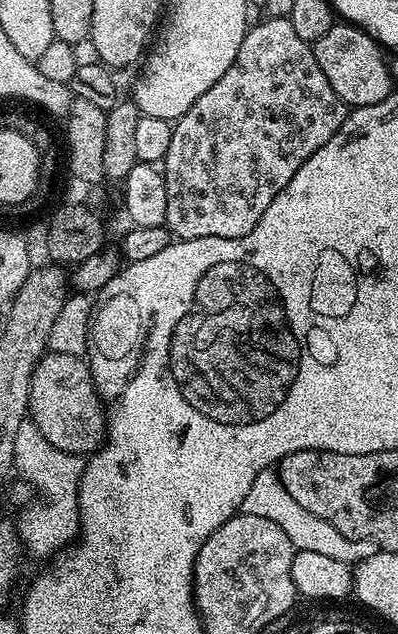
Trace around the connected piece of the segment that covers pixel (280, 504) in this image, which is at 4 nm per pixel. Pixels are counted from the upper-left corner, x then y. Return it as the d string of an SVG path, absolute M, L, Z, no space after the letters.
M264 469L255 477L251 483L247 495L244 496L242 512L253 515L263 515L271 519L273 523L278 523L283 531L287 532L287 537L291 539L296 550L318 551L319 555L330 556L340 562L347 562L356 565L361 561L366 561L371 555L379 553L378 545L371 540L351 540L351 538L340 535L331 523L321 519L317 515L312 515L311 511L306 511L283 487L276 470Z

